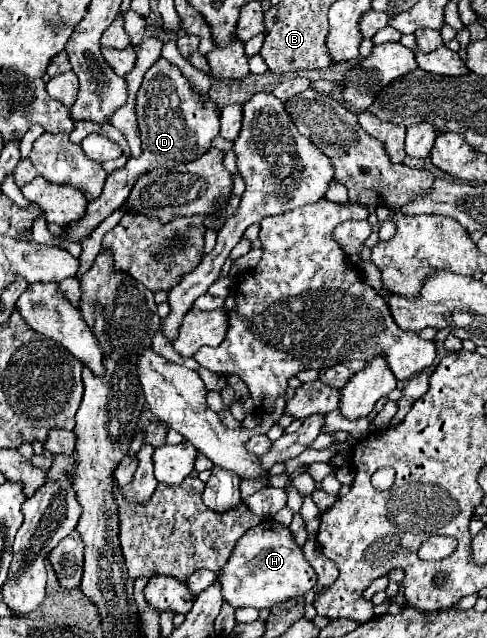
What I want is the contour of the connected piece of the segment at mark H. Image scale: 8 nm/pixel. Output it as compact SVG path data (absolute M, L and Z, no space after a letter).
M262 520L256 528L250 528L250 532L238 540L230 560L218 572L218 578L222 584L224 602L228 602L232 608L252 606L258 610L304 596L318 582L318 574L304 558L302 548L296 544L288 526L282 526L276 520Z

